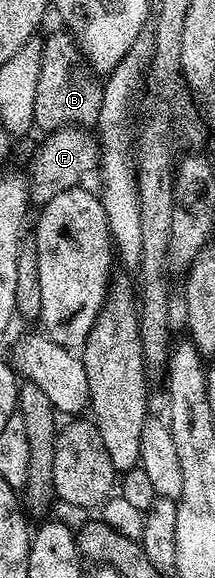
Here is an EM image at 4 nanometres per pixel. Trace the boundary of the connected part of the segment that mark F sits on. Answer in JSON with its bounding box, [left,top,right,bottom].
[26,125,100,207]

